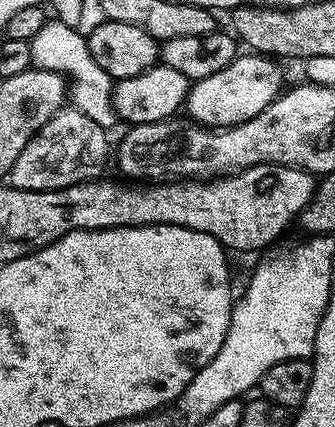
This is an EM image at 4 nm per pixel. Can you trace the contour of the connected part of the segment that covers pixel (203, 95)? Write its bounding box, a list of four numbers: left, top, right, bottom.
[185,53,283,128]

